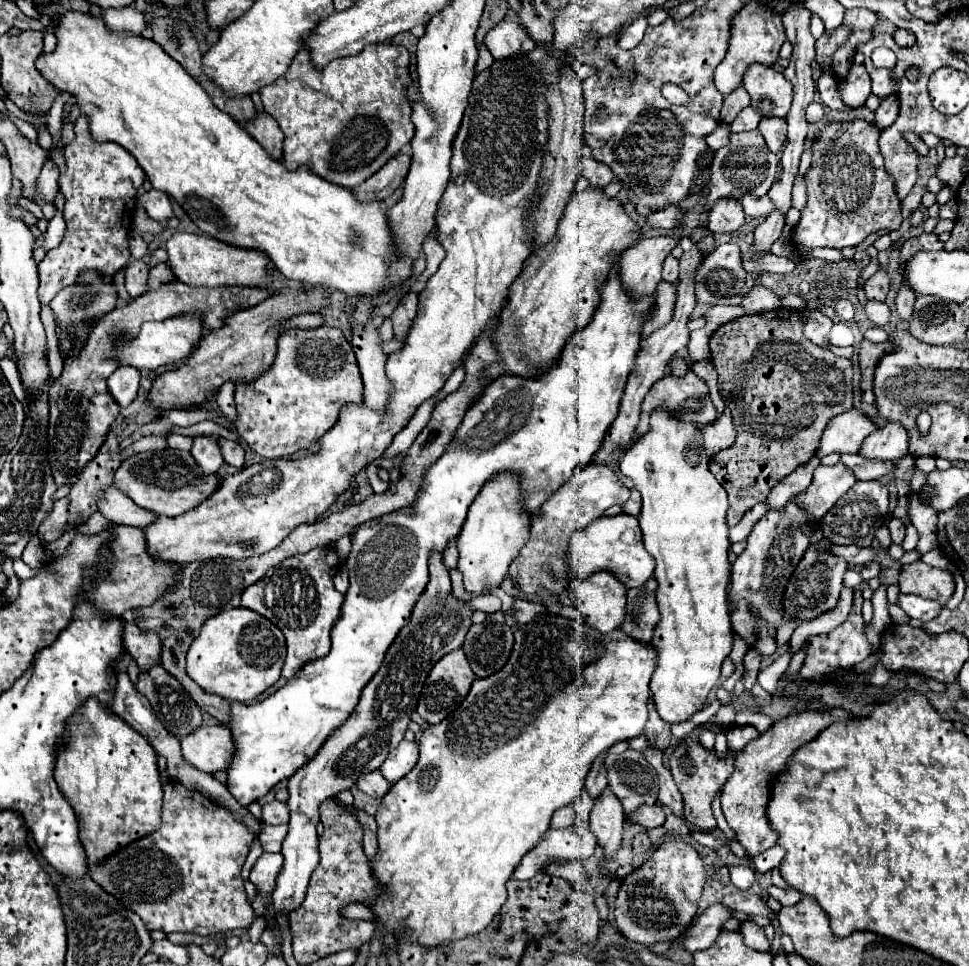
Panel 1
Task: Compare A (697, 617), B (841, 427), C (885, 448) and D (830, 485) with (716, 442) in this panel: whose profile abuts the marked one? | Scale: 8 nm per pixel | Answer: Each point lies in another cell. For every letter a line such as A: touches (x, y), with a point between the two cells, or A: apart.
A: touches (702, 446)
B: apart
C: apart
D: apart

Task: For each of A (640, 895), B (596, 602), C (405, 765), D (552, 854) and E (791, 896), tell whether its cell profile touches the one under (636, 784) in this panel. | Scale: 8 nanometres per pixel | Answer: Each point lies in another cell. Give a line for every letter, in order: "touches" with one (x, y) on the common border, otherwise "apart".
A: apart
B: apart
C: apart
D: apart
E: apart

